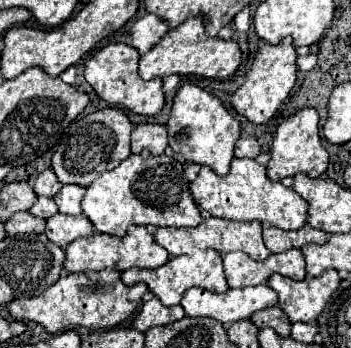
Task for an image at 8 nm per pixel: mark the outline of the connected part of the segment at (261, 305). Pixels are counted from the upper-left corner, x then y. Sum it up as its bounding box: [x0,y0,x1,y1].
[180,284,278,324]

